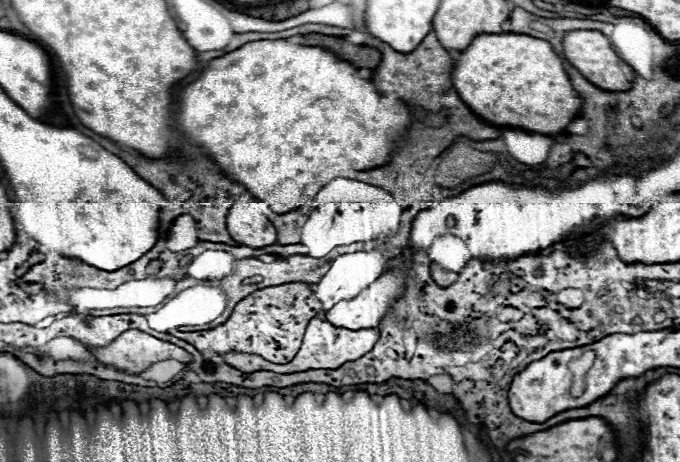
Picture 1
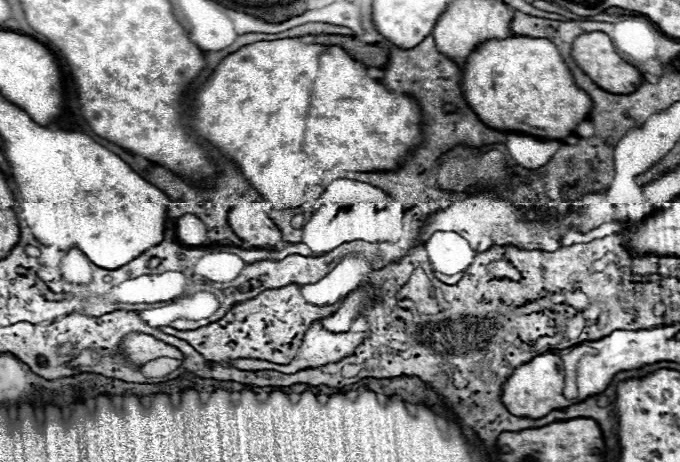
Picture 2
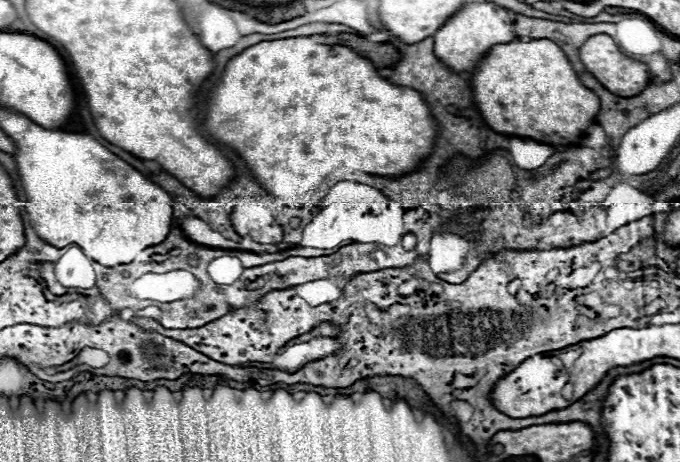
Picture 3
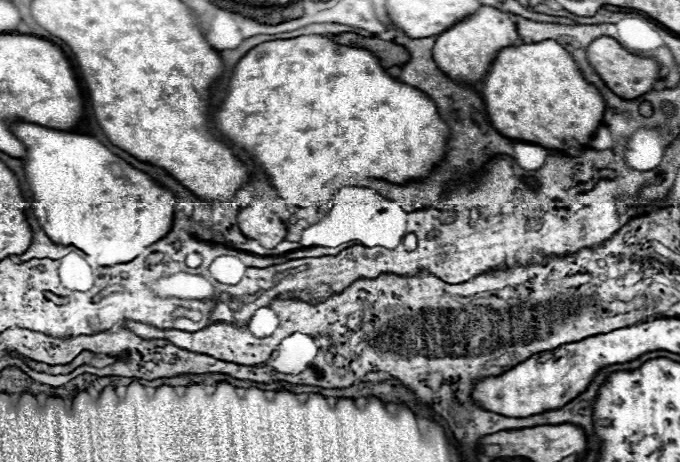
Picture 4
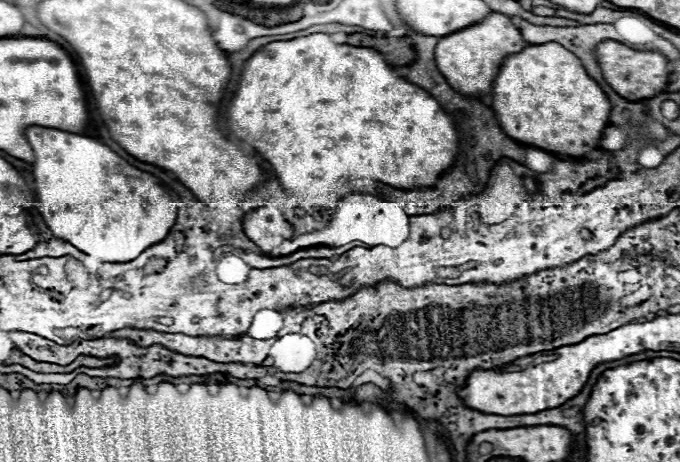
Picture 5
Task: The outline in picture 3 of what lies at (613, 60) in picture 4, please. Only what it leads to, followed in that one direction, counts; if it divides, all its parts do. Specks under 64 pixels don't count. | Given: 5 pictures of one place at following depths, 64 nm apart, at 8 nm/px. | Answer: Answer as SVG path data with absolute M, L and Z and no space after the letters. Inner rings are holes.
M596 34L584 42L580 48L580 60L584 62L588 72L594 74L600 80L600 84L616 96L624 96L624 98L636 96L652 82L652 74L648 72L648 64L632 60L626 54L622 54L620 48L616 46L616 42L606 34Z

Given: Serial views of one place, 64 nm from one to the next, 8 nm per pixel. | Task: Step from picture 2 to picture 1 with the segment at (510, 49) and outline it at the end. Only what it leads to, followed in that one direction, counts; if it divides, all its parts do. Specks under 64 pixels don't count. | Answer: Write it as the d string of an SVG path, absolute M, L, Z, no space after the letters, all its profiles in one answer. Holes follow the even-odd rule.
M508 32L476 36L472 44L456 56L456 72L452 72L452 82L472 112L476 112L484 122L492 126L508 126L544 136L560 136L568 124L580 116L582 110L582 96L572 88L572 82L552 44L526 34Z

